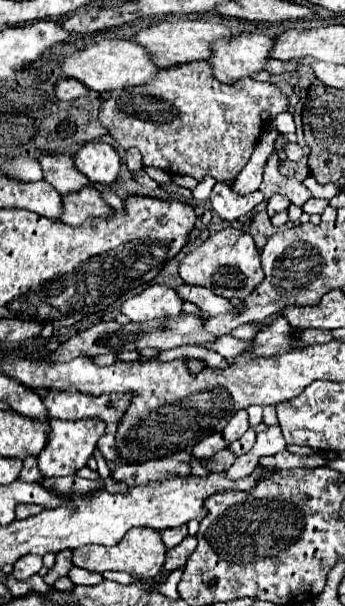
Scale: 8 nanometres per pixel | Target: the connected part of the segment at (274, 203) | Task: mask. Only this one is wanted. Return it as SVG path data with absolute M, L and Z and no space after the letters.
M276 194L276 196L272 196L272 198L268 200L268 204L266 204L266 208L268 208L268 216L274 216L276 212L280 212L280 210L286 210L288 206L290 206L288 198L286 198L286 196L280 196L280 194Z

